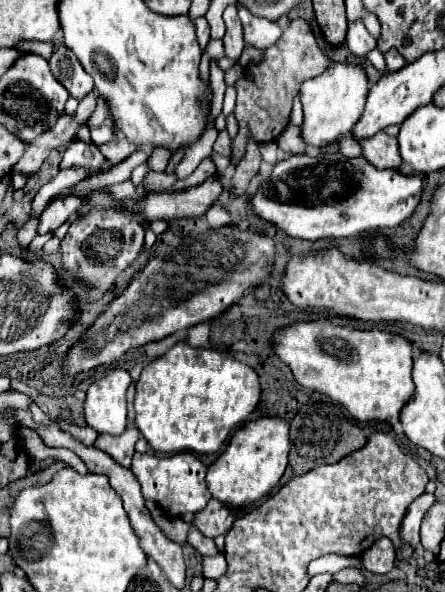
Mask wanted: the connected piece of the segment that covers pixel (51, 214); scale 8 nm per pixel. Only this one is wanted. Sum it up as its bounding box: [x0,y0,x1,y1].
[39,195,83,235]

